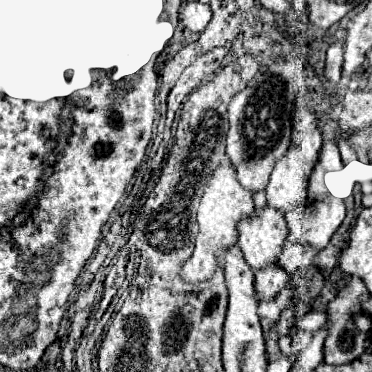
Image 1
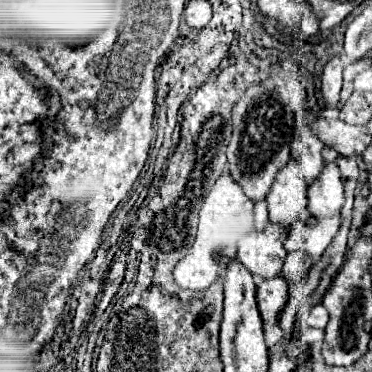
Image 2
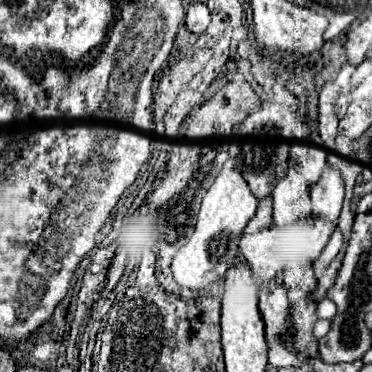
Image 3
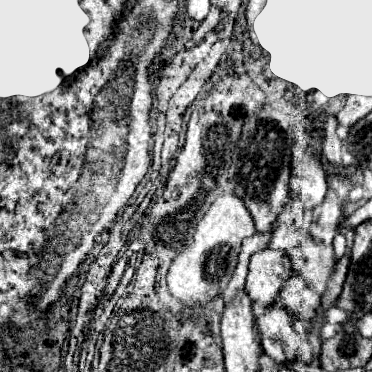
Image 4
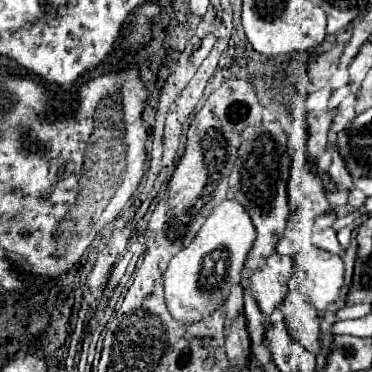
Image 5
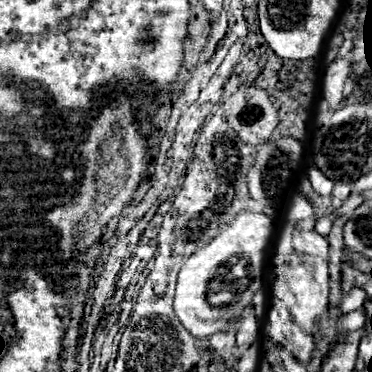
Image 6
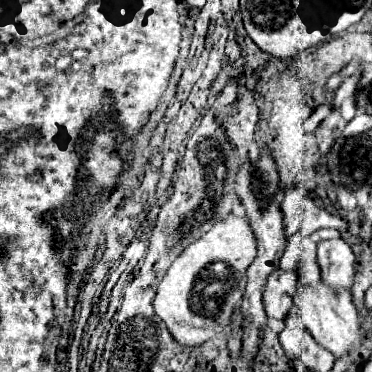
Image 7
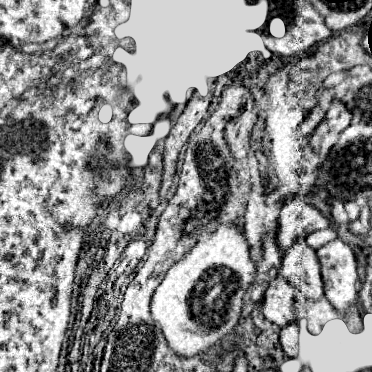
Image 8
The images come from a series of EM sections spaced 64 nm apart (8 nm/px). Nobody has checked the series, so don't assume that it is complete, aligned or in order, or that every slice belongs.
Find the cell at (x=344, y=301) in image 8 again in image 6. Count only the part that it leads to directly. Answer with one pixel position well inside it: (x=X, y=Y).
(x=304, y=243)

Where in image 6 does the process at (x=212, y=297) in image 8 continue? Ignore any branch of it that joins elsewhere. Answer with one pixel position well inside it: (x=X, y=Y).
(x=215, y=288)

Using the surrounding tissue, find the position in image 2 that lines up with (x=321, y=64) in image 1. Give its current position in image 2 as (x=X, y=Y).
(x=321, y=64)

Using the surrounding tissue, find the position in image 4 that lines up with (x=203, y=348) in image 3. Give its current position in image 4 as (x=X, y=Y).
(x=202, y=355)

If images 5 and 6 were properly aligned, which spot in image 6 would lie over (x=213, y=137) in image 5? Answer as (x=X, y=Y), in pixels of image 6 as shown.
(x=224, y=139)

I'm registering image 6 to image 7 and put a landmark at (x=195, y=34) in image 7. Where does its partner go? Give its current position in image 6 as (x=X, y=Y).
(x=210, y=37)

